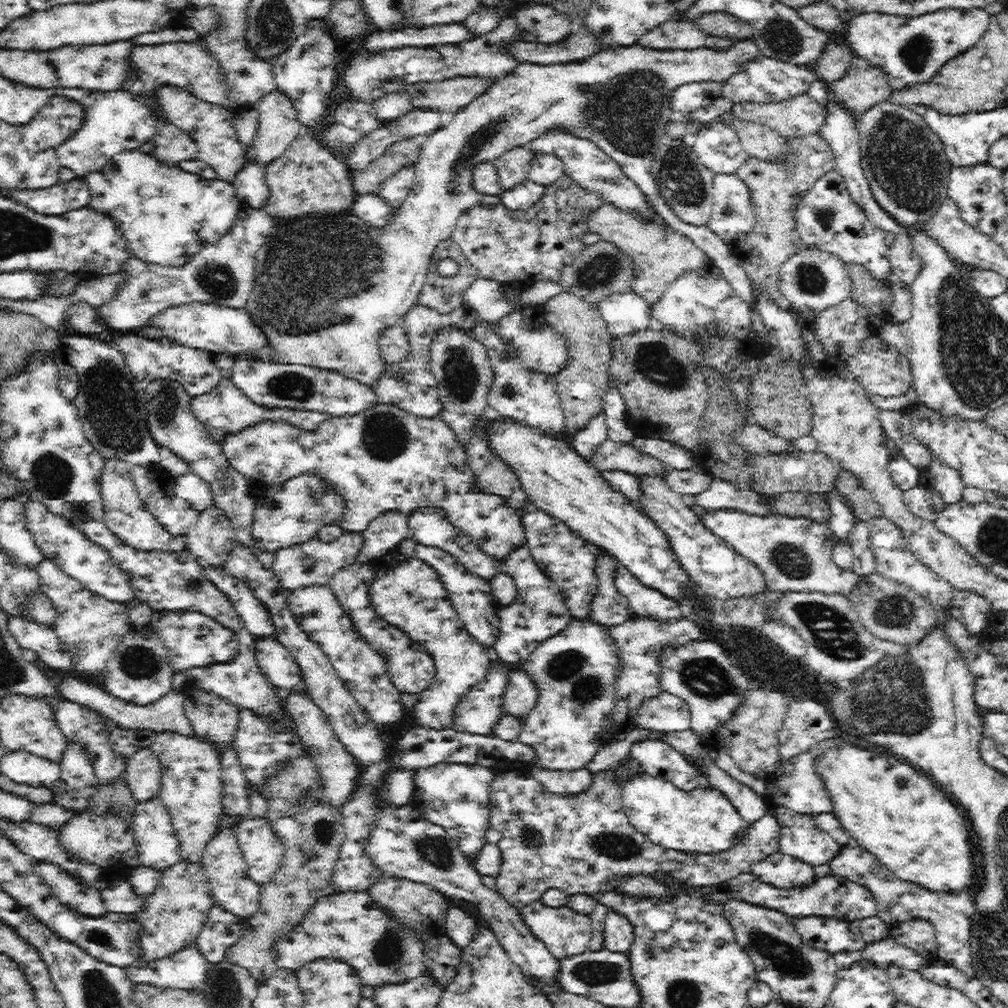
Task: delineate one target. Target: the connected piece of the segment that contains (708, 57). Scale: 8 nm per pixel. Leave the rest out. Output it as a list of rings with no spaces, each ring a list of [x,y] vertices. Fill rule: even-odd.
[[[750,40],[738,41],[735,47],[732,47],[730,50],[725,51],[715,51],[710,49],[699,48],[698,50],[656,50],[641,47],[639,44],[631,47],[624,48],[606,48],[600,49],[595,55],[583,59],[582,61],[576,61],[572,63],[564,62],[562,65],[535,65],[530,63],[517,63],[510,72],[504,74],[496,80],[496,82],[482,95],[479,96],[476,100],[467,104],[462,110],[453,114],[448,118],[448,122],[445,126],[442,126],[440,130],[432,133],[428,136],[427,141],[424,145],[421,146],[418,158],[413,167],[415,168],[415,177],[413,180],[412,188],[406,197],[406,200],[402,203],[402,206],[399,206],[395,209],[394,216],[390,219],[390,222],[383,229],[372,229],[367,227],[360,221],[356,220],[354,216],[310,216],[310,218],[302,218],[302,220],[296,220],[292,224],[284,224],[284,226],[276,226],[276,230],[272,230],[272,234],[269,234],[266,238],[266,242],[260,247],[256,255],[255,269],[257,272],[257,277],[255,280],[254,288],[250,293],[248,302],[246,302],[243,307],[244,311],[248,313],[248,317],[252,319],[252,322],[258,326],[260,332],[266,337],[266,346],[268,346],[268,363],[274,365],[302,365],[316,367],[322,370],[330,370],[338,374],[346,375],[347,378],[355,379],[360,383],[366,385],[372,385],[376,382],[377,379],[380,379],[382,375],[383,368],[385,364],[383,363],[382,356],[380,355],[380,346],[378,345],[378,336],[380,336],[386,328],[382,328],[384,324],[378,324],[376,322],[376,312],[368,312],[366,310],[366,302],[364,298],[368,298],[368,282],[372,282],[372,278],[376,280],[376,277],[381,277],[382,281],[382,322],[388,320],[390,324],[397,324],[402,319],[402,316],[408,312],[417,302],[418,296],[421,292],[422,285],[424,284],[425,278],[427,276],[428,267],[432,256],[438,244],[443,243],[444,241],[451,240],[451,234],[454,232],[456,223],[460,215],[464,210],[468,210],[474,204],[479,202],[485,204],[499,204],[501,203],[501,197],[499,195],[494,196],[484,196],[476,193],[474,187],[472,186],[472,176],[474,168],[480,164],[480,162],[486,162],[493,159],[497,159],[500,155],[507,153],[509,150],[516,146],[527,145],[529,142],[536,140],[541,134],[552,130],[568,130],[574,134],[580,135],[582,138],[590,138],[592,142],[595,142],[602,150],[606,151],[606,154],[611,155],[612,158],[616,159],[616,162],[622,164],[624,172],[627,172],[628,177],[634,179],[638,182],[638,185],[642,187],[645,191],[645,194],[651,195],[651,202],[655,202],[655,206],[658,206],[658,211],[660,214],[663,214],[664,218],[667,218],[667,221],[671,223],[671,226],[674,226],[674,229],[682,236],[689,237],[689,239],[696,245],[699,246],[707,255],[710,261],[719,268],[720,272],[731,282],[733,288],[739,294],[739,297],[744,299],[744,302],[748,303],[750,307],[750,314],[752,320],[760,320],[763,322],[762,315],[757,311],[757,294],[756,288],[746,270],[740,266],[740,262],[736,256],[732,255],[731,249],[728,248],[728,245],[716,234],[713,230],[710,230],[707,226],[692,226],[686,225],[684,222],[680,221],[668,205],[663,202],[663,199],[658,196],[659,186],[656,182],[656,179],[652,177],[651,167],[652,159],[654,152],[657,151],[658,146],[660,146],[660,140],[662,140],[662,134],[664,134],[664,126],[671,120],[671,117],[674,116],[672,113],[672,91],[675,88],[678,88],[680,85],[688,84],[690,82],[704,82],[704,81],[714,81],[725,83],[729,78],[732,78],[732,75],[738,74],[738,71],[747,61],[751,61],[759,53],[756,43],[753,43]],[[354,314],[362,314],[366,316],[366,330],[364,334],[366,336],[350,336],[348,338],[338,338],[338,330],[340,326],[346,326],[346,322],[350,322],[350,318],[354,318]]]

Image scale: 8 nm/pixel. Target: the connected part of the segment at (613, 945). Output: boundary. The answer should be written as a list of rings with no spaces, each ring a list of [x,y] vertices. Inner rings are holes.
[[[610,909],[604,920],[606,944],[611,951],[630,951],[636,940],[634,924],[626,915]]]

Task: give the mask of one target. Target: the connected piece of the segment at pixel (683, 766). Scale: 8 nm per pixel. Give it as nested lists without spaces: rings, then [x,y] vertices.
[[[665,741],[633,744],[631,754],[643,763],[646,773],[657,774],[682,790],[699,786],[696,767]]]

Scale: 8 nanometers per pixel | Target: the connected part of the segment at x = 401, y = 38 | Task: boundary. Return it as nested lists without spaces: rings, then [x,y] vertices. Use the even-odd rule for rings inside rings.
[[[466,22],[442,24],[428,28],[406,27],[371,34],[364,47],[370,50],[390,50],[398,47],[435,47],[459,45],[480,38]]]

